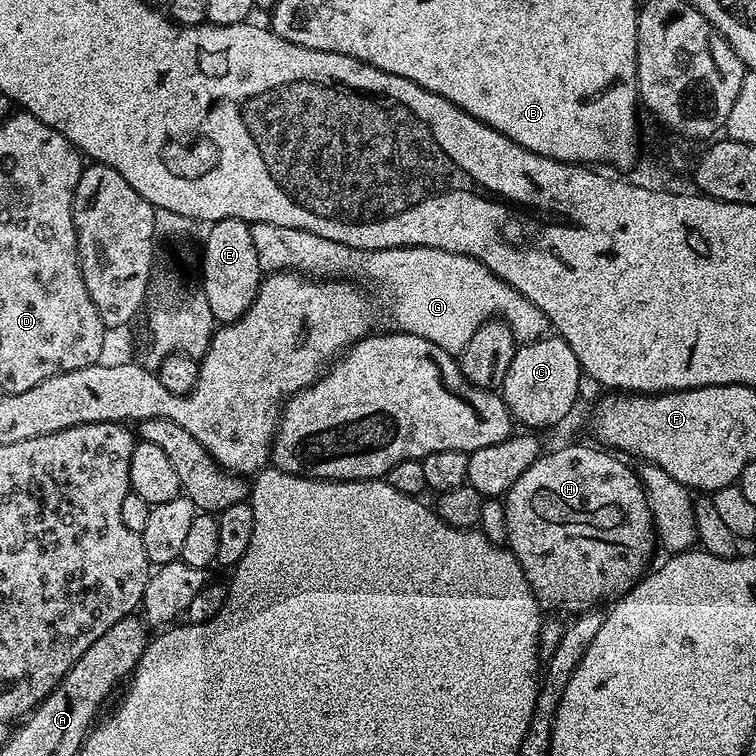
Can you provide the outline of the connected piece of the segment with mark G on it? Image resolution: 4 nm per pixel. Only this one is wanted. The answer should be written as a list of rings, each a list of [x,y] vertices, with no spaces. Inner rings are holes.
[[[273,224],[251,225],[254,238],[254,250],[258,250],[258,262],[261,273],[294,272],[305,278],[347,278],[352,280],[369,280],[374,287],[380,288],[376,296],[388,315],[393,329],[398,332],[409,332],[415,336],[434,342],[442,350],[459,354],[474,338],[474,330],[487,324],[493,318],[502,317],[503,323],[512,330],[512,336],[518,342],[539,340],[549,331],[550,325],[546,314],[534,306],[526,297],[511,288],[502,278],[498,278],[484,265],[474,258],[454,254],[437,248],[383,248],[373,252],[364,252],[360,248],[342,246],[338,242],[330,242],[330,238],[322,238],[318,234],[310,234],[306,230],[279,228]]]

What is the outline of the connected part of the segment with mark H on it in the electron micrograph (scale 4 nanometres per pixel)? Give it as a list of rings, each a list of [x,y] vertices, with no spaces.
[[[568,444],[553,452],[545,451],[503,497],[507,547],[522,566],[541,609],[553,608],[556,614],[590,612],[603,600],[623,596],[645,575],[652,544],[654,548],[657,543],[652,511],[639,475],[633,469],[631,472],[619,455],[589,444]]]

